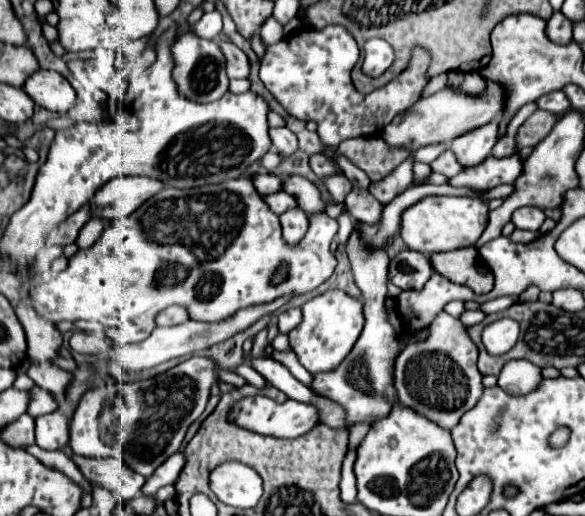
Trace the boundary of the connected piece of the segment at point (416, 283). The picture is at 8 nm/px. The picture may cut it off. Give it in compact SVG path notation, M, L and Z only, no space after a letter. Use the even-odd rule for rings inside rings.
M405 249L395 259L391 259L389 265L389 277L391 281L401 289L423 289L425 283L435 273L431 259L419 251Z

